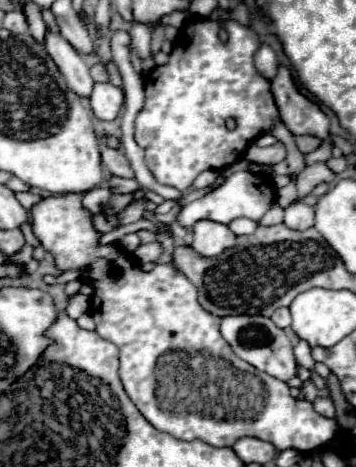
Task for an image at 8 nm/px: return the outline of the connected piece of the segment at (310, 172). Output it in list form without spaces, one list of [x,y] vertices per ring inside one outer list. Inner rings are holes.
[[[316,162],[316,164],[310,164],[306,166],[300,174],[298,174],[298,198],[304,198],[312,192],[314,186],[326,182],[334,182],[336,174],[326,166],[326,162]]]

